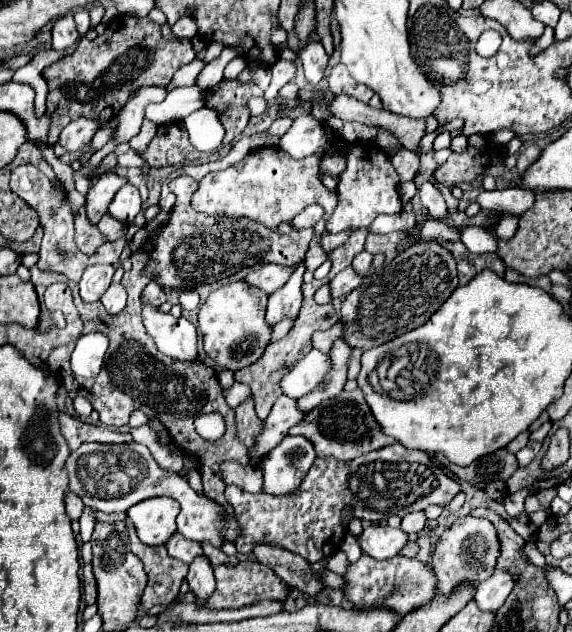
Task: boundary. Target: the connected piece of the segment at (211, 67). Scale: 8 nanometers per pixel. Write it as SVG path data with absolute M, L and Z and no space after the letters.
M230 47L224 49L218 59L210 61L210 63L200 71L200 75L196 77L196 83L194 83L194 85L196 85L200 91L208 91L208 89L214 87L216 83L220 83L222 77L224 77L224 67L226 67L228 61L234 59L236 55L238 55L238 51L234 51L234 49L230 49Z

